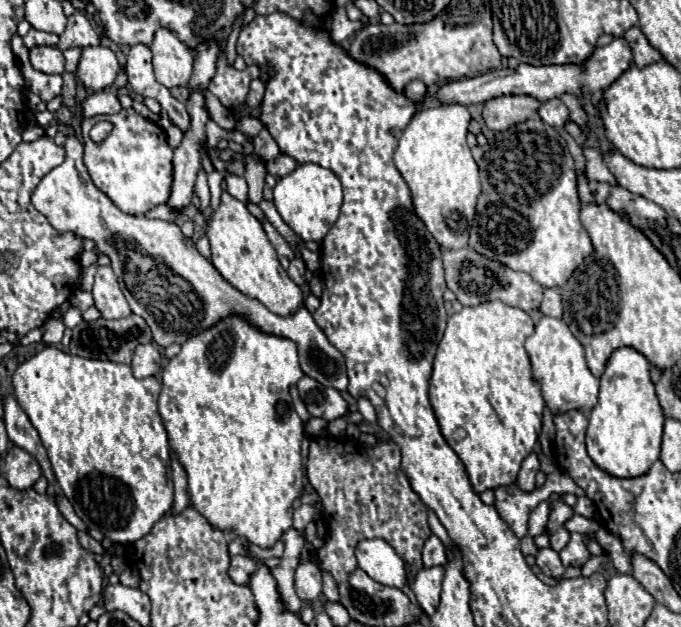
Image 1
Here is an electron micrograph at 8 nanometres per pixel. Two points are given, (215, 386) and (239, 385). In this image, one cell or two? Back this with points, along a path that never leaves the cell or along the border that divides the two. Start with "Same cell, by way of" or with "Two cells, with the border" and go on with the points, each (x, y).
Same cell, by way of (236, 390)

